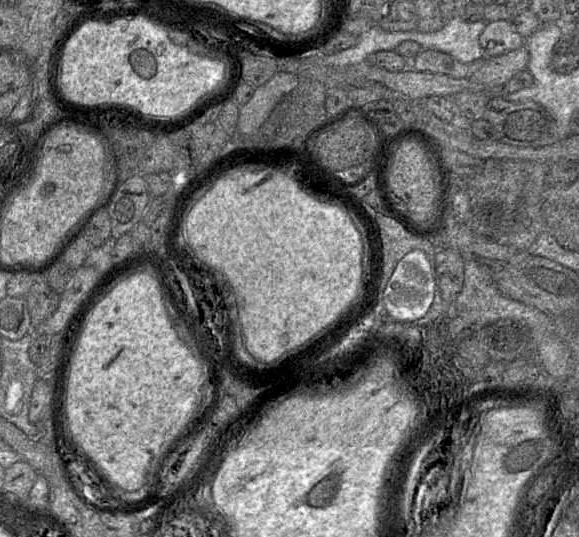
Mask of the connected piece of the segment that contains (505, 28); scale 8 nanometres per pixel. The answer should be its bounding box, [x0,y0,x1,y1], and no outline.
[479,20,525,57]

